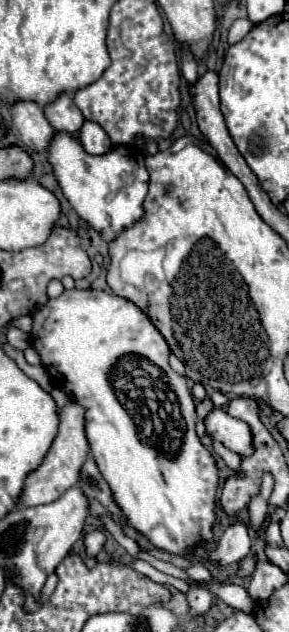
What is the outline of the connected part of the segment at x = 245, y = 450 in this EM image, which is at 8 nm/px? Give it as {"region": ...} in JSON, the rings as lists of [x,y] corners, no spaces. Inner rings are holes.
{"region":[[[212,409],[206,419],[206,433],[220,441],[224,447],[238,455],[250,455],[252,453],[252,435],[244,421],[230,417],[224,409]]]}

